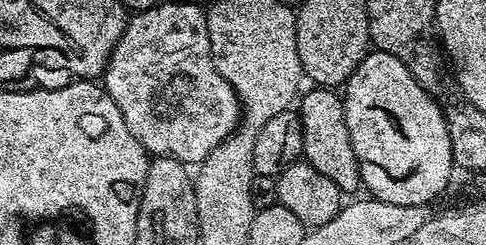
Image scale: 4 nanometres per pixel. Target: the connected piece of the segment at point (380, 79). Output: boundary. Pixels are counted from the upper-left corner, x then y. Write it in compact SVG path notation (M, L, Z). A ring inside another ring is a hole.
M375 50L368 53L361 65L352 72L341 97L349 140L353 140L353 152L357 152L361 168L362 185L368 186L371 189L368 191L374 197L389 204L426 206L433 203L434 198L446 188L453 171L449 128L439 105L425 92L425 88L421 88L421 84L417 84L417 80L413 80L409 68L405 68L397 56Z

